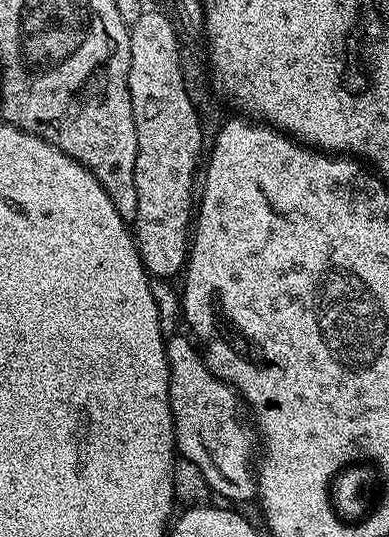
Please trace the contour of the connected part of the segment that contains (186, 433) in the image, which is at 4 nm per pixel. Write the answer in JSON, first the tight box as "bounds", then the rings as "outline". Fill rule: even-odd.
{"bounds":[166,334,256,502],"outline":[[[183,334],[166,338],[174,445],[181,457],[192,460],[204,472],[204,480],[215,495],[246,502],[256,494],[256,474],[252,469],[256,462],[255,427],[238,391],[211,372],[199,347]]]}

